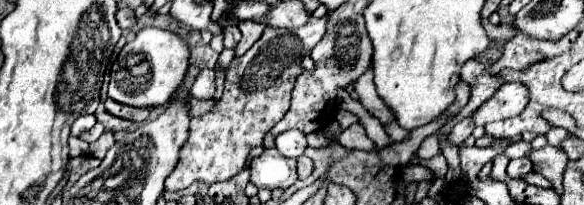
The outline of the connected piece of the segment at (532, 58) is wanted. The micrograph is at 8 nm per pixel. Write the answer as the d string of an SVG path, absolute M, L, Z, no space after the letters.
M516 34L512 40L506 42L502 56L490 66L490 74L498 74L502 68L524 70L534 62L548 60L562 54L562 42L532 42L526 34Z

